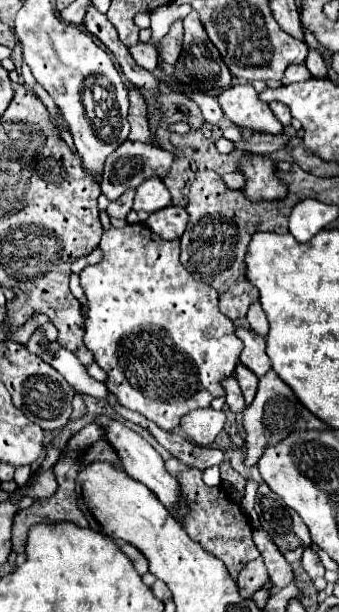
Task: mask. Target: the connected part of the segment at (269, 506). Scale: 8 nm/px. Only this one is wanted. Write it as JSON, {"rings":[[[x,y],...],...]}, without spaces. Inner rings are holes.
{"rings":[[[267,483],[259,485],[255,511],[261,527],[275,539],[281,553],[287,553],[299,545],[311,545],[307,525],[299,519],[297,511],[285,507],[285,503],[267,487]]]}

